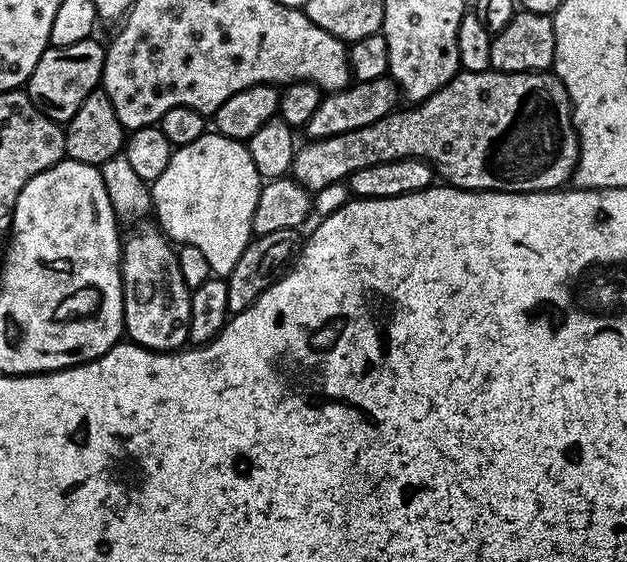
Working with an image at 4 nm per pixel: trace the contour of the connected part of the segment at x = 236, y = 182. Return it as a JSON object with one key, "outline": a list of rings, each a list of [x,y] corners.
{"outline":[[[209,130],[205,135],[195,138],[195,142],[174,147],[171,162],[167,162],[167,170],[163,170],[163,174],[152,181],[151,208],[154,213],[157,211],[156,223],[170,241],[178,245],[195,246],[195,250],[200,250],[207,258],[210,273],[217,278],[227,278],[231,270],[235,270],[235,262],[243,258],[243,250],[247,250],[250,240],[254,239],[253,215],[262,183],[259,170],[255,170],[255,162],[251,162],[248,147],[242,141]]]}

